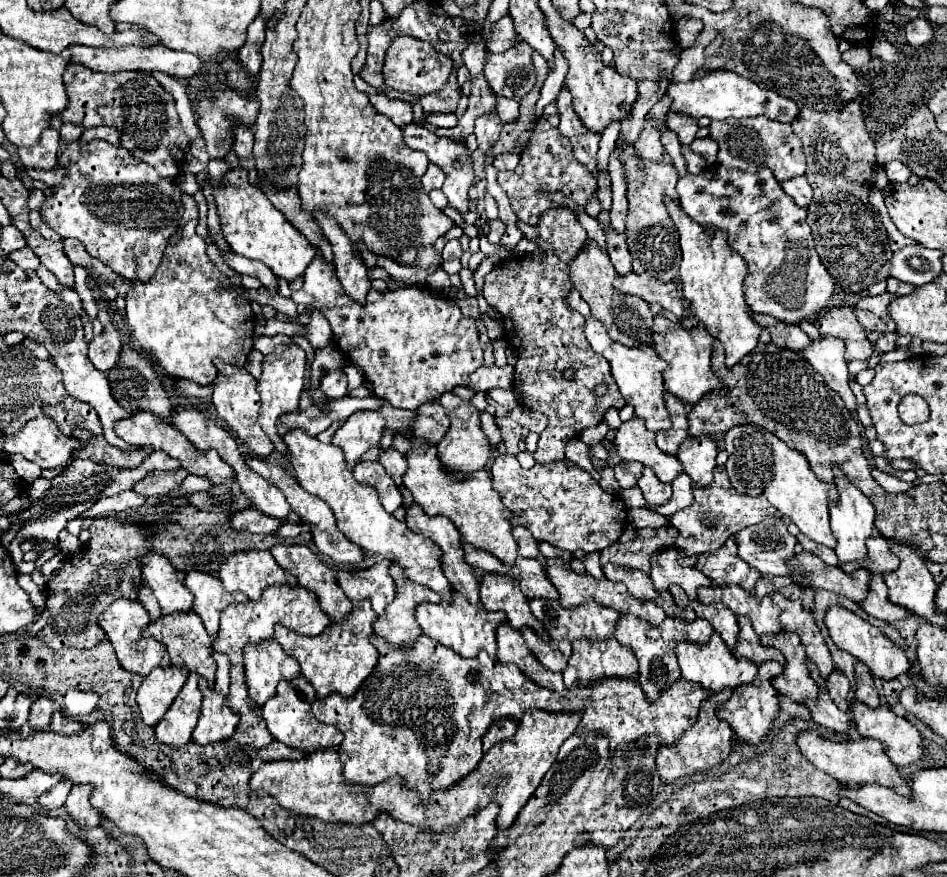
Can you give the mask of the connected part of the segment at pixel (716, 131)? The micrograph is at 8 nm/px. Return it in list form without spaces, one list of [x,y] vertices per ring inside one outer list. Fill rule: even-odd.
[[[764,116],[756,118],[728,118],[728,120],[712,120],[710,138],[714,138],[720,146],[718,164],[726,168],[740,168],[748,172],[756,172],[760,168],[770,168],[772,174],[782,182],[796,176],[802,176],[806,170],[806,158],[802,154],[802,142],[792,132],[790,124],[774,122]]]

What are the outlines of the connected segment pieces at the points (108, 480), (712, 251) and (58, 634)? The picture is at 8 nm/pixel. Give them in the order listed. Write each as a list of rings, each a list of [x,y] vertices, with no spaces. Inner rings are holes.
[[[162,450],[150,452],[138,468],[124,468],[124,470],[120,470],[116,466],[104,466],[104,464],[92,462],[92,460],[74,460],[62,476],[52,480],[52,488],[50,488],[48,496],[44,500],[40,500],[38,506],[30,508],[30,518],[26,518],[26,524],[20,528],[20,536],[16,540],[22,542],[22,540],[34,536],[38,540],[58,542],[60,530],[64,530],[72,518],[86,512],[88,508],[92,508],[98,500],[132,490],[136,482],[150,476],[154,470],[178,470],[178,468],[180,468],[180,462],[176,458],[164,454]]]
[[[666,198],[666,208],[670,218],[674,220],[680,246],[682,246],[682,262],[680,262],[680,276],[684,286],[684,296],[690,300],[692,316],[690,322],[704,324],[704,328],[712,334],[712,338],[720,340],[726,350],[726,366],[732,368],[740,358],[752,352],[758,344],[760,326],[750,318],[750,308],[744,298],[744,278],[748,274],[746,262],[728,246],[728,234],[718,228],[710,228],[708,232],[696,220],[684,214],[682,206],[676,200]]]
[[[96,518],[92,522],[90,530],[90,542],[76,554],[68,556],[64,562],[64,568],[58,570],[46,584],[48,602],[46,608],[50,610],[50,620],[44,630],[38,632],[38,638],[46,642],[46,646],[60,650],[60,648],[92,648],[96,646],[106,634],[98,626],[98,614],[116,602],[118,598],[136,600],[138,598],[138,584],[140,584],[140,556],[150,552],[148,538],[150,534],[144,534],[146,530],[136,524],[120,524],[112,518]]]

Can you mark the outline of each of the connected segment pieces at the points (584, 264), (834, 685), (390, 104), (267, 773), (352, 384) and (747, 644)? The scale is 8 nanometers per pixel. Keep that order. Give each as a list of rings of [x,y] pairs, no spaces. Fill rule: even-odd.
[[[592,240],[586,242],[586,246],[570,262],[568,272],[570,272],[570,280],[572,280],[574,288],[588,302],[592,316],[608,328],[608,336],[612,340],[622,342],[624,346],[642,346],[642,344],[652,346],[652,310],[650,310],[648,302],[644,302],[642,298],[636,298],[636,296],[622,294],[620,290],[616,290],[612,286],[612,282],[616,278],[616,270],[612,266],[608,254],[602,252],[602,248],[596,242],[592,242]]]
[[[834,668],[832,674],[828,674],[828,678],[826,678],[826,688],[828,688],[832,700],[836,702],[836,706],[838,706],[840,710],[848,712],[848,710],[850,710],[850,704],[846,702],[846,694],[848,694],[848,690],[850,690],[850,684],[848,684],[848,678],[846,678],[838,668]]]
[[[370,96],[372,106],[384,116],[388,116],[398,127],[412,122],[412,106],[408,102],[396,100],[396,98],[388,98],[388,96]]]
[[[528,710],[518,722],[518,732],[504,742],[492,746],[480,766],[460,782],[460,786],[452,786],[448,794],[432,794],[428,802],[420,802],[416,790],[408,790],[400,778],[388,778],[382,784],[348,784],[342,776],[342,762],[334,748],[324,748],[308,754],[300,762],[280,760],[280,762],[264,762],[252,776],[250,788],[264,788],[268,790],[282,808],[298,812],[302,816],[316,816],[324,822],[340,822],[362,826],[372,822],[380,810],[390,812],[390,816],[418,826],[430,826],[432,830],[440,832],[444,826],[462,822],[480,806],[490,802],[500,804],[498,814],[498,828],[506,830],[516,820],[516,814],[528,802],[528,798],[540,786],[544,774],[554,764],[560,746],[568,736],[574,734],[576,726],[580,724],[580,712],[548,712],[548,710]]]
[[[354,364],[352,366],[344,366],[344,372],[348,376],[348,388],[350,390],[364,384],[364,374],[362,374],[362,370],[358,366],[354,366]]]
[[[738,618],[738,626],[740,626],[740,632],[738,632],[738,642],[736,642],[734,656],[744,656],[758,666],[768,662],[768,660],[776,660],[776,662],[784,664],[784,656],[776,648],[760,644],[760,638],[752,630],[752,624],[748,622],[748,618]]]

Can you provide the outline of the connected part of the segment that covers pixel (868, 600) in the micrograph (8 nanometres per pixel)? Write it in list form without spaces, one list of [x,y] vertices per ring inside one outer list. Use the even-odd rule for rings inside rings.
[[[872,572],[872,586],[868,588],[864,602],[858,602],[858,606],[866,614],[870,614],[878,620],[884,620],[884,622],[896,622],[908,614],[908,610],[904,610],[888,600],[888,588],[884,584],[884,576],[874,574],[874,572]]]

